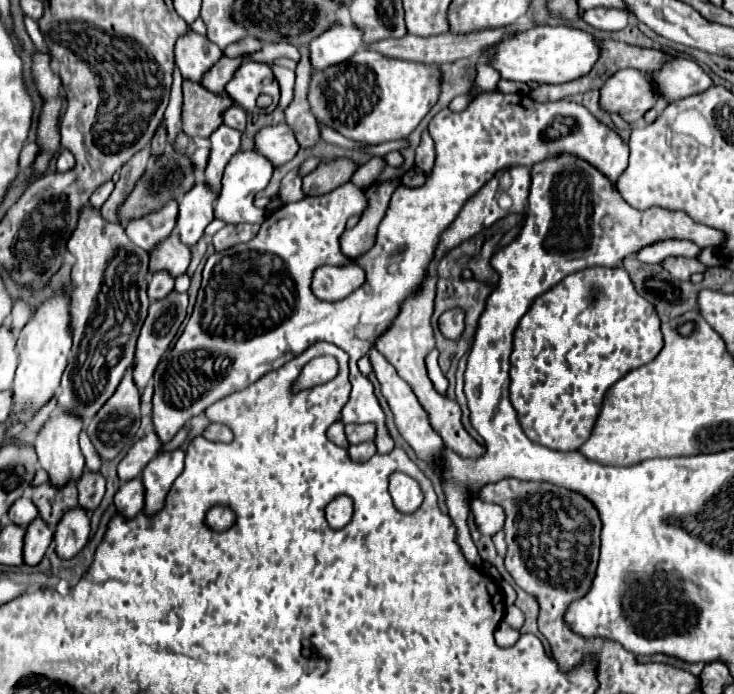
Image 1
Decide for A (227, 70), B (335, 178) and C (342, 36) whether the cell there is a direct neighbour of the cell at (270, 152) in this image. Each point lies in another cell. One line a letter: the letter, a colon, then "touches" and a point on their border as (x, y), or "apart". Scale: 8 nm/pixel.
A: apart
B: apart
C: apart

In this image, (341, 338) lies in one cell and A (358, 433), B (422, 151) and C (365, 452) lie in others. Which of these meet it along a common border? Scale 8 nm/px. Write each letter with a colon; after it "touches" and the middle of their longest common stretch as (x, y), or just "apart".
A: touches (364, 423)
B: touches (434, 151)
C: touches (375, 445)

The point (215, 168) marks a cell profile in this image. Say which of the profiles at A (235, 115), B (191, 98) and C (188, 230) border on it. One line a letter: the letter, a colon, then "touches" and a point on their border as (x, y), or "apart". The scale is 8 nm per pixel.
A: touches (232, 127)
B: touches (215, 130)
C: touches (210, 185)

